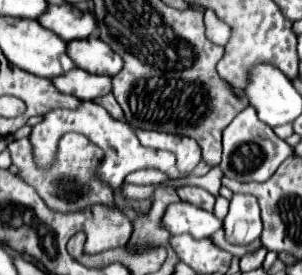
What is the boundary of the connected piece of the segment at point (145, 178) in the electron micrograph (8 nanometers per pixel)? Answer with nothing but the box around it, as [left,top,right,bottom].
[126,168,170,186]

